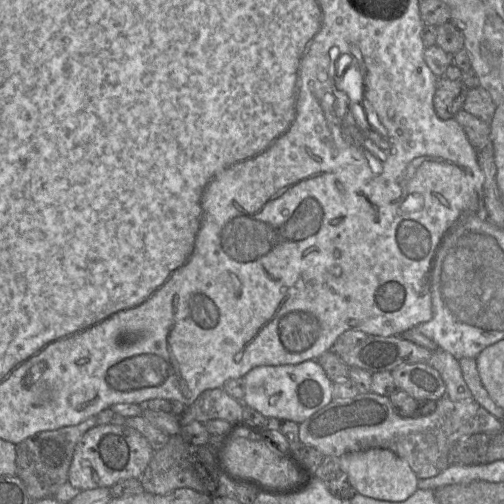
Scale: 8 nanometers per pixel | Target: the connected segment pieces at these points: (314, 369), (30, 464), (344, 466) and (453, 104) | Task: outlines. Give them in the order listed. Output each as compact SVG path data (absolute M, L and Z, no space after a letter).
M317 360L259 366L245 375L245 395L241 402L267 418L281 418L300 424L333 400L333 384Z
M93 416L76 425L42 431L16 445L16 475L23 481L33 501L53 497L59 487L68 481L68 472L77 443L97 424L96 416Z
M372 448L340 457L340 470L347 474L357 493L376 500L402 502L418 489L418 478L408 463L389 449Z
M438 78L433 98L437 116L441 119L453 118L462 109L468 90L460 79Z

